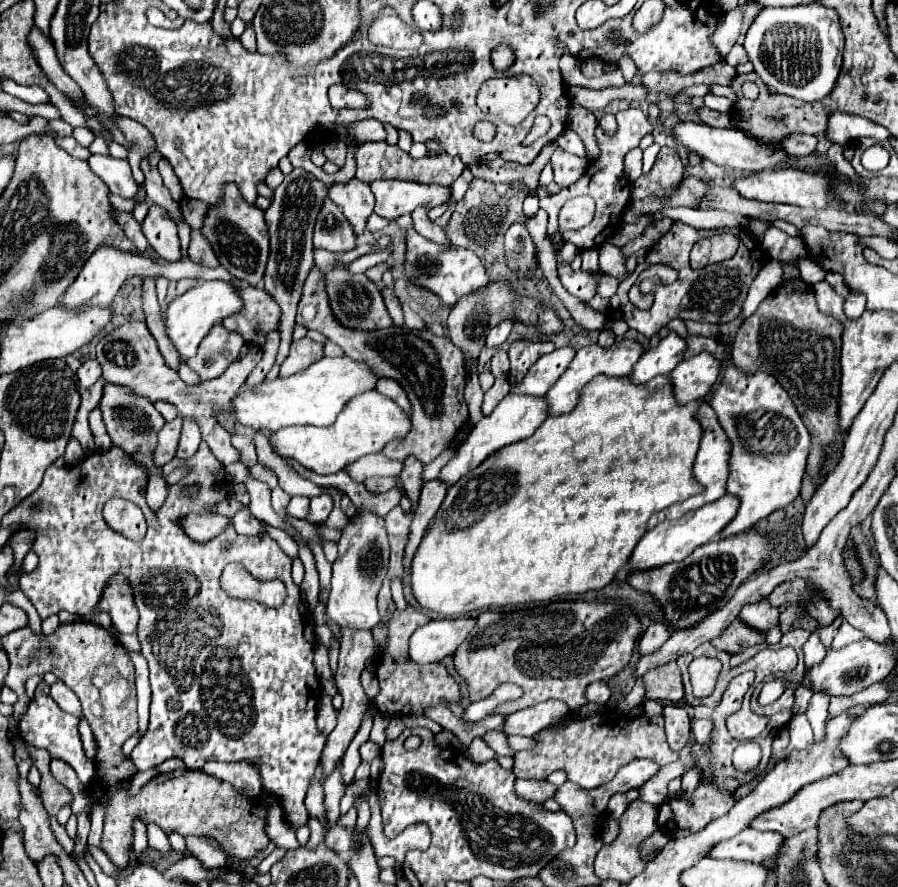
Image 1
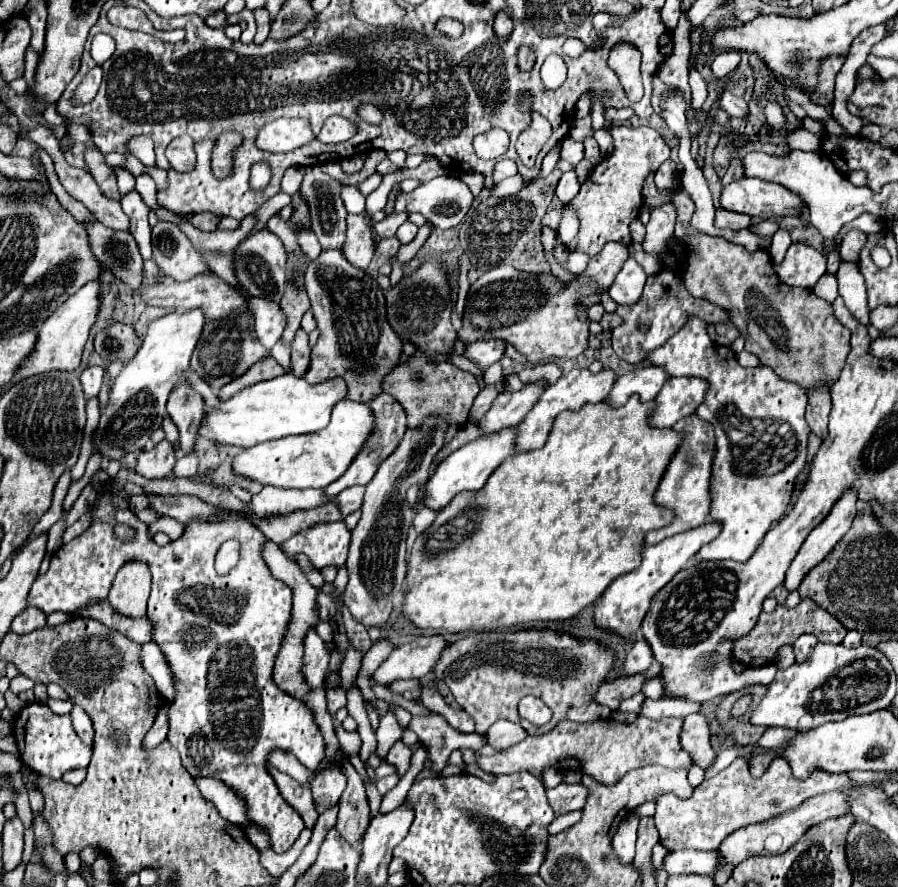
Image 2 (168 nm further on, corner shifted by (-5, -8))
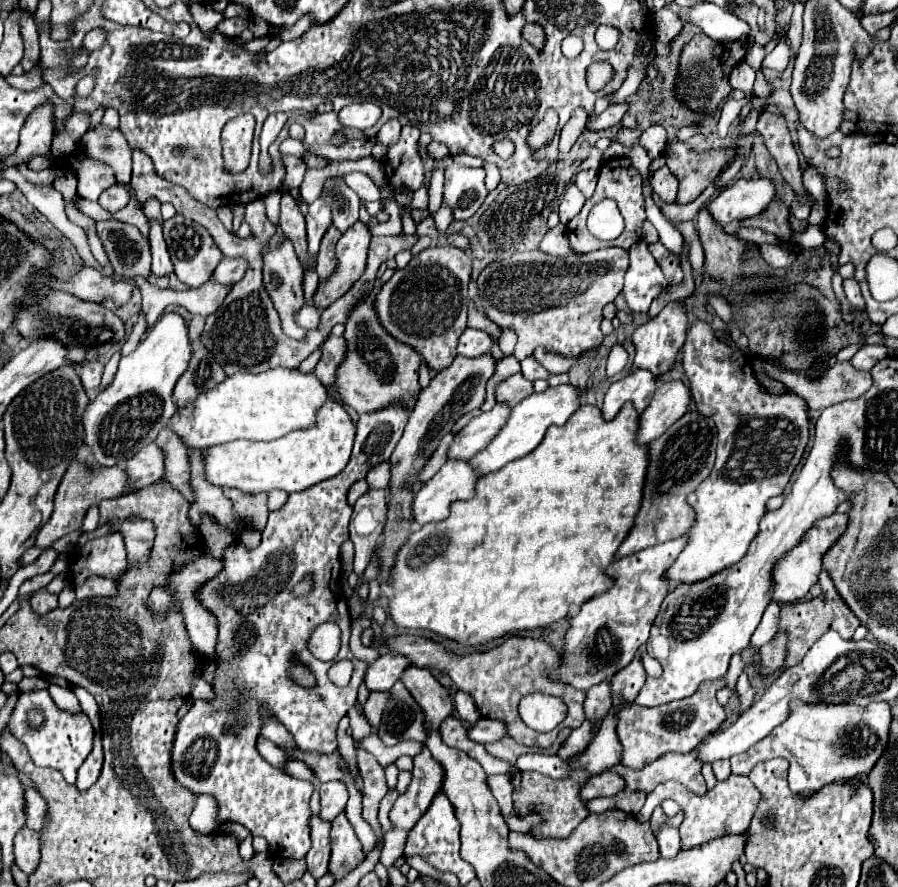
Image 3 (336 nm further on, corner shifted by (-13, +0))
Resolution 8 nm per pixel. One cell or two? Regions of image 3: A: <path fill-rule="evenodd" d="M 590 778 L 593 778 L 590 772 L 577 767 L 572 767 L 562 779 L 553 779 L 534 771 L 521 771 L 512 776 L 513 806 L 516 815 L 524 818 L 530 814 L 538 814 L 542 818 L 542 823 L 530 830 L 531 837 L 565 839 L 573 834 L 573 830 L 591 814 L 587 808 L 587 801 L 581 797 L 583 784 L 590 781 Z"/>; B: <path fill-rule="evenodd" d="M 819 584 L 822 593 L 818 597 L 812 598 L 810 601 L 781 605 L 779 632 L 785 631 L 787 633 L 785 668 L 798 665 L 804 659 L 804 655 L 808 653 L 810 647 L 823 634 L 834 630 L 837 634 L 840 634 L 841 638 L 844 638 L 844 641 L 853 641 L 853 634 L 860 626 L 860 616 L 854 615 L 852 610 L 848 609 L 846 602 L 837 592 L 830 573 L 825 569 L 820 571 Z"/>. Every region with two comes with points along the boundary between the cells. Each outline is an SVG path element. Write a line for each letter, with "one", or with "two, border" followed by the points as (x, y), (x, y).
A: one
B: one

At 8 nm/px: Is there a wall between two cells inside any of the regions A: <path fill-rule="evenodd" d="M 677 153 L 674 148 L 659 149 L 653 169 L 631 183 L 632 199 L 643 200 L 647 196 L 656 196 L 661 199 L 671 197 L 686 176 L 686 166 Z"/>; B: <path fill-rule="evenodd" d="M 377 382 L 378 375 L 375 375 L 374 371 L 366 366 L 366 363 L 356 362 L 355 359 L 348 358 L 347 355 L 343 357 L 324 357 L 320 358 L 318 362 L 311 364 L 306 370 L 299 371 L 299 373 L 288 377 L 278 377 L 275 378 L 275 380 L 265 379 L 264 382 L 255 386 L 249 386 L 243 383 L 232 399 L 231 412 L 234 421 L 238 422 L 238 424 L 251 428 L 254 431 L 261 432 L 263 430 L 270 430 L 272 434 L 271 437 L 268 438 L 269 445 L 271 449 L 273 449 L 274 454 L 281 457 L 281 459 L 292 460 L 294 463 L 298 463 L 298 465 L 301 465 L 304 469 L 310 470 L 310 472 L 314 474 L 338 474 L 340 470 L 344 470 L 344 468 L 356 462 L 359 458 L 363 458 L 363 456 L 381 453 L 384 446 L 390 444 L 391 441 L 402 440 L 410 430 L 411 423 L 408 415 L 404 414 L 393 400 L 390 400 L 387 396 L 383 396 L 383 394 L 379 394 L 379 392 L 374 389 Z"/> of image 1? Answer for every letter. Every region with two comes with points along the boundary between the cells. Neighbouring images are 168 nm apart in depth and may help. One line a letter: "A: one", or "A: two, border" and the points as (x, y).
A: one
B: two, border (374, 389), (369, 389), (352, 397), (329, 425), (288, 425), (276, 429), (272, 433)

